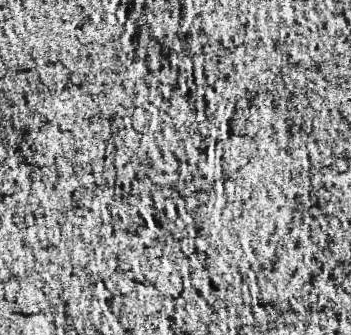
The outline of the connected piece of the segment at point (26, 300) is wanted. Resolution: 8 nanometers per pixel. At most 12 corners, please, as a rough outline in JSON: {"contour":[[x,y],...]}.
{"contour":[[34,284],[22,288],[16,298],[18,314],[40,314],[48,300]]}

